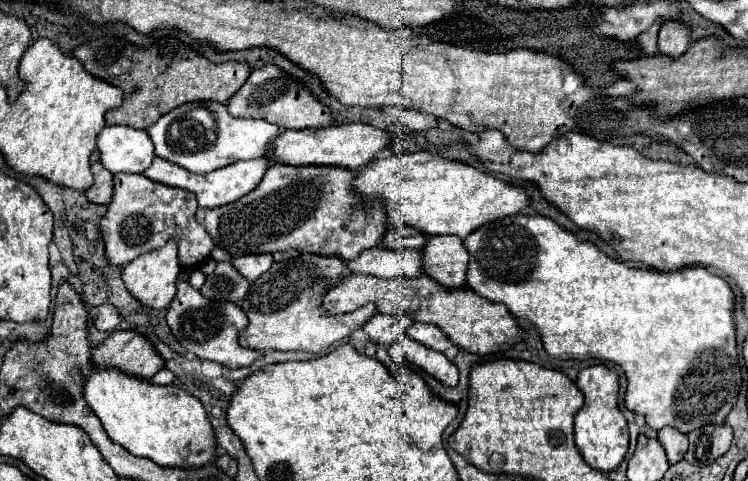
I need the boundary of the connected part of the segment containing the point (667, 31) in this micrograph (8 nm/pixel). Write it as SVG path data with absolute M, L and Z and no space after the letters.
M666 21L658 35L658 51L670 57L682 55L690 45L690 31L692 27L684 21Z

